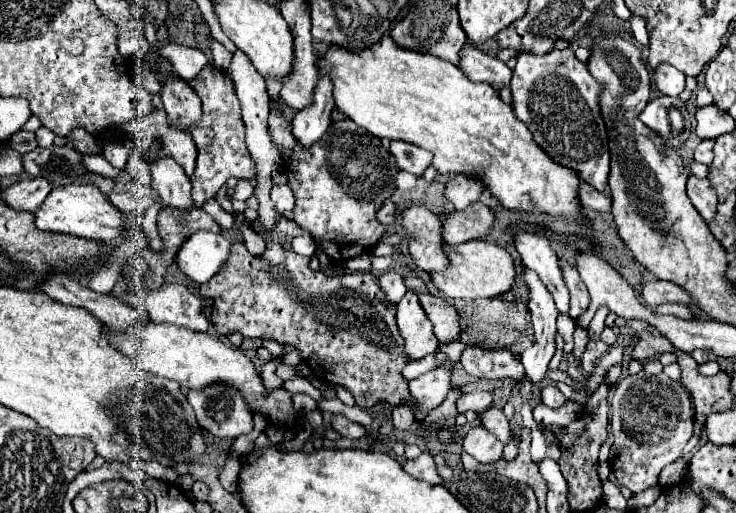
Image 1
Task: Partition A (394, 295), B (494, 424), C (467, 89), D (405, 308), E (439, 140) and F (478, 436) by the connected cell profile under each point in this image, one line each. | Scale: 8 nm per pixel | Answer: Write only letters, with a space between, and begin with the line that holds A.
A
B
C E
D
F

